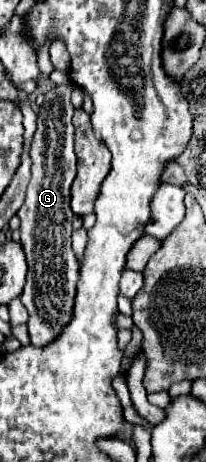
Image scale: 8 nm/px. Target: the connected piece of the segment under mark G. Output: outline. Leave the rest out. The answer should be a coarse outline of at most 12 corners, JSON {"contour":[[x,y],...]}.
{"contour":[[71,83],[39,107],[17,217],[33,345],[73,315]]}

